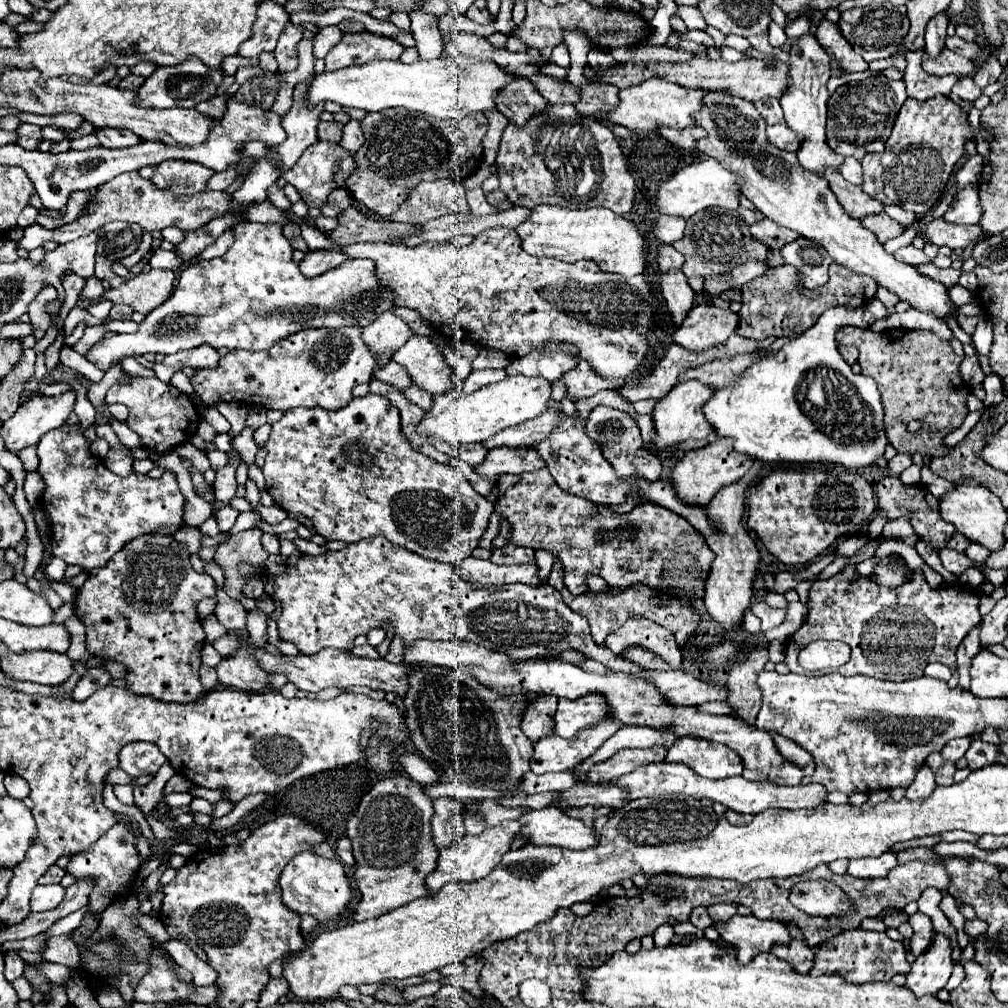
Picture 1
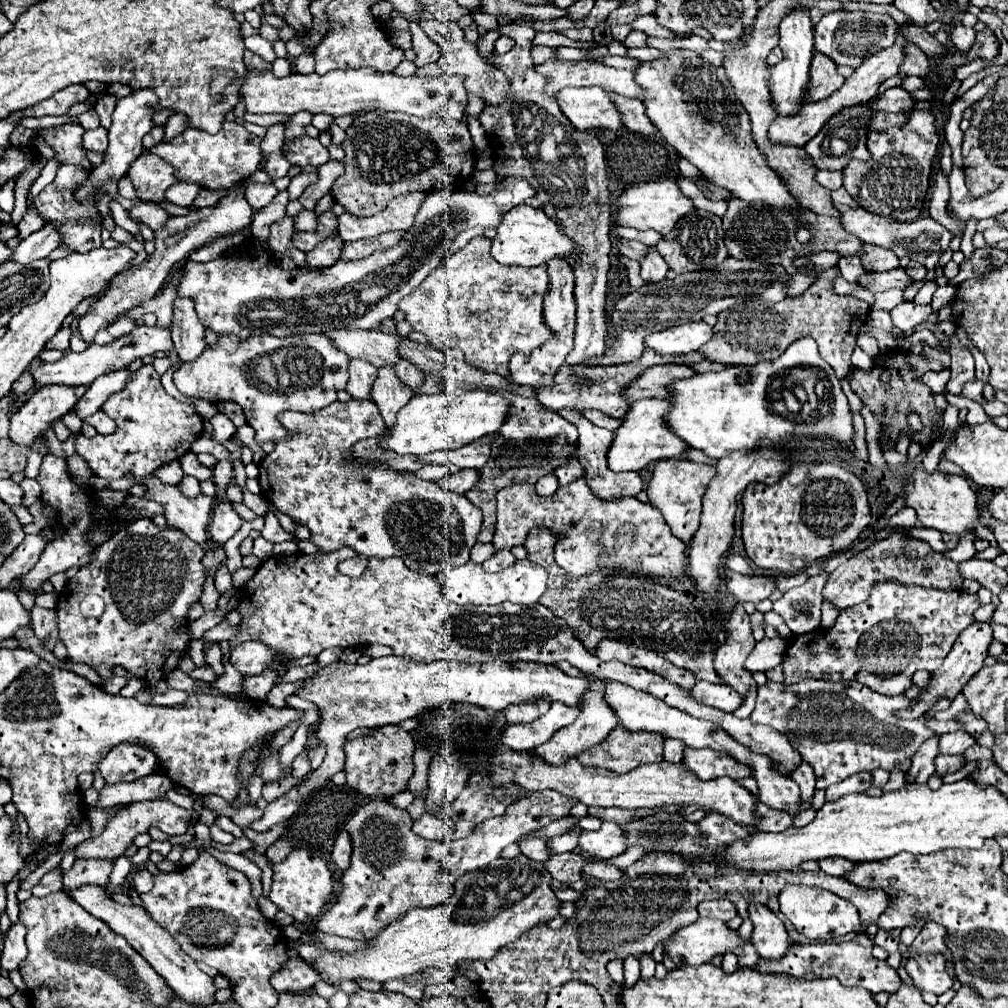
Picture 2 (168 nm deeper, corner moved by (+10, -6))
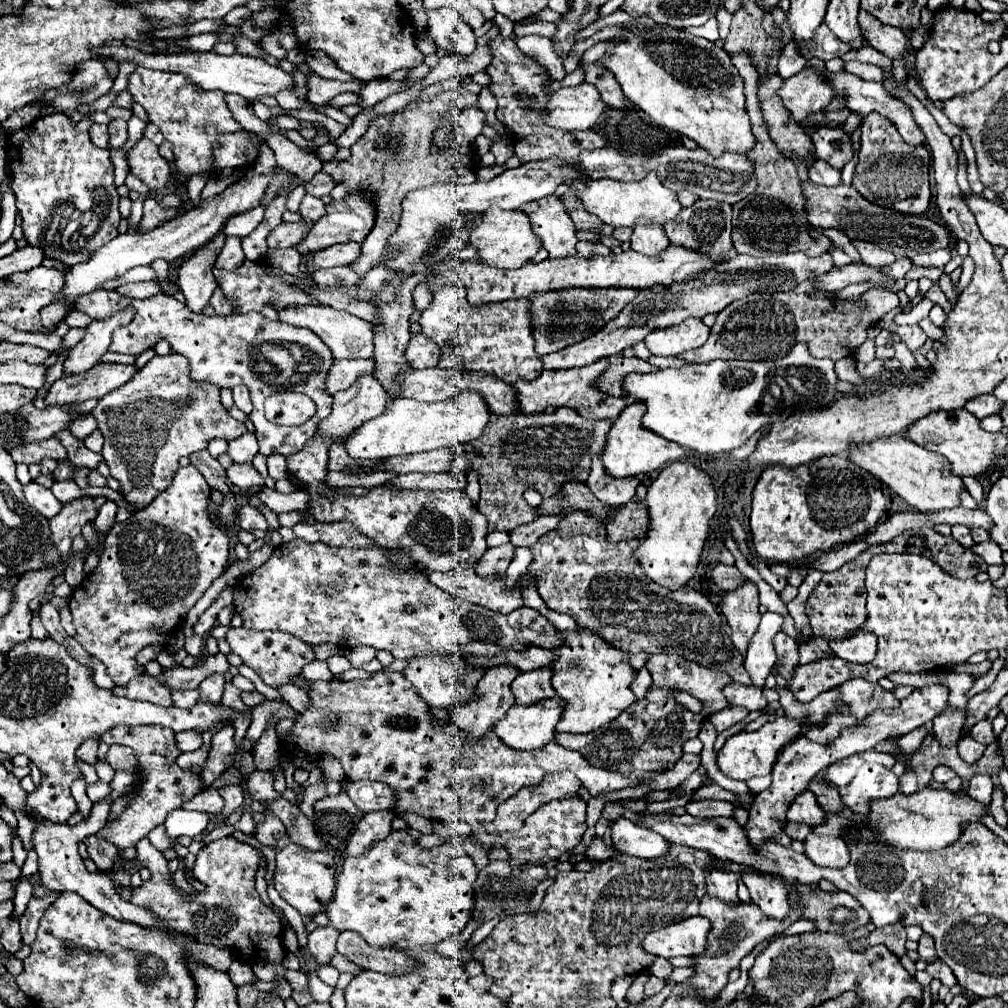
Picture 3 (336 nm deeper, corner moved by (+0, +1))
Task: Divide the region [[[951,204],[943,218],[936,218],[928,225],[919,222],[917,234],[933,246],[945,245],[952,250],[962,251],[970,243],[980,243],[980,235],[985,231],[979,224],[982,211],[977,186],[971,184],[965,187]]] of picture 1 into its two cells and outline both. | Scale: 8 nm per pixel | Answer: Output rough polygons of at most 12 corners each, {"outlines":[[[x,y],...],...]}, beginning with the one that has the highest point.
{"outlines":[[[975,184],[957,193],[943,220],[979,223],[982,211]],[[943,218],[916,227],[933,246],[962,251],[982,241],[983,227]]]}

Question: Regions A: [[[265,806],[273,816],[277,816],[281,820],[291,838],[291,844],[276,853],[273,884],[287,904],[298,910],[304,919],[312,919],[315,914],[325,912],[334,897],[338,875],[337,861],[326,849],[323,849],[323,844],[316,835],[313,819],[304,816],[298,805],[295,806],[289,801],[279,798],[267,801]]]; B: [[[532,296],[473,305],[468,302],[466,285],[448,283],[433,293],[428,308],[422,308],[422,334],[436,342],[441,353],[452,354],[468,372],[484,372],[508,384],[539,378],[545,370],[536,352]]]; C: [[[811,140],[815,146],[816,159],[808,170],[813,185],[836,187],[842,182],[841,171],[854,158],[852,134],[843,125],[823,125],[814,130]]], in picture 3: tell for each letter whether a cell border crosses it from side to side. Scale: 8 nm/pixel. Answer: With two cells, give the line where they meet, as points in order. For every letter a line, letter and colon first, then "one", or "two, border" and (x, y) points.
A: two, border (291, 843), (298, 843), (312, 850), (322, 849)
B: one
C: two, border (816, 159), (825, 160), (840, 171)

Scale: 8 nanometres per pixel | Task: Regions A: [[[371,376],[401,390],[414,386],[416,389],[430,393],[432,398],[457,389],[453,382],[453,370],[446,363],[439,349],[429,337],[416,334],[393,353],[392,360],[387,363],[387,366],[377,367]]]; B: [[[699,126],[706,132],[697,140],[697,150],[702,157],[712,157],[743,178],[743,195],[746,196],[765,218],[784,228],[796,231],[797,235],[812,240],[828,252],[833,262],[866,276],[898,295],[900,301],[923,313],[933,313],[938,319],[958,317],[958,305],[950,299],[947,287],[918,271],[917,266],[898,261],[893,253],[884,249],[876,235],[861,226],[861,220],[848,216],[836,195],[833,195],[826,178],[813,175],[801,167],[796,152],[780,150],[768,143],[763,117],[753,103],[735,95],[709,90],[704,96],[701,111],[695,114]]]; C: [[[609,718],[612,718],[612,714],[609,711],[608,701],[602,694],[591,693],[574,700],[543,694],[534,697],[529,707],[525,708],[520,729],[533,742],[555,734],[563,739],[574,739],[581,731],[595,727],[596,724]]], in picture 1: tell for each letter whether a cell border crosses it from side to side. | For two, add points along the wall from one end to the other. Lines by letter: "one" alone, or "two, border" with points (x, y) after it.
A: two, border (392, 359), (404, 368), (413, 385)
B: one
C: two, border (559, 698), (552, 728), (555, 733)

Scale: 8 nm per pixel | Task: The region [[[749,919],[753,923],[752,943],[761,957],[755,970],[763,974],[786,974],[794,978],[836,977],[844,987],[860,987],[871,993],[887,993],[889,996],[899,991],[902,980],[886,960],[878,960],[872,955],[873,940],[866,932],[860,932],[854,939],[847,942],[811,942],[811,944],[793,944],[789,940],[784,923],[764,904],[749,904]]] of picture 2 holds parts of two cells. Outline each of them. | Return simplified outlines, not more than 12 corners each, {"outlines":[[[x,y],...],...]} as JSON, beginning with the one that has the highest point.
{"outlines":[[[749,904],[752,943],[763,960],[792,944],[784,923],[764,904]],[[860,932],[847,942],[791,944],[755,970],[794,978],[836,977],[871,993],[899,991],[902,980],[872,955]]]}

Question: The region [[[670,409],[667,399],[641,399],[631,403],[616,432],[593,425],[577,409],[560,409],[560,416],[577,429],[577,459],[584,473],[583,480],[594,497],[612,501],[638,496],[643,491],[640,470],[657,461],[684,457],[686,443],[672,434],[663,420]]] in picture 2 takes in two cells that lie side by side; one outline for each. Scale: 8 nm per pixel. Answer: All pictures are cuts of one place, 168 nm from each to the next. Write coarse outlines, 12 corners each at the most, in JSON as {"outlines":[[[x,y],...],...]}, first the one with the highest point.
{"outlines":[[[667,399],[631,403],[608,449],[614,473],[684,457]],[[577,409],[559,414],[577,429],[577,459],[594,497],[643,491],[639,472],[614,473],[607,454],[615,432]]]}

